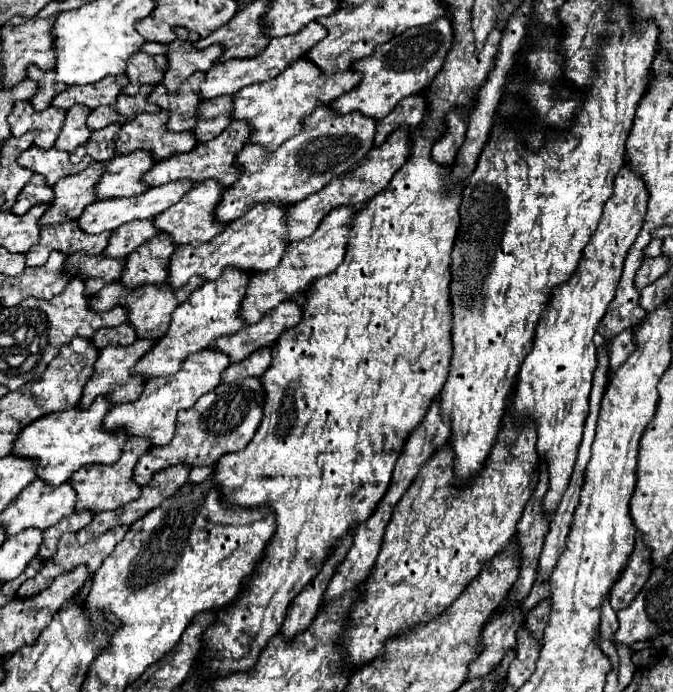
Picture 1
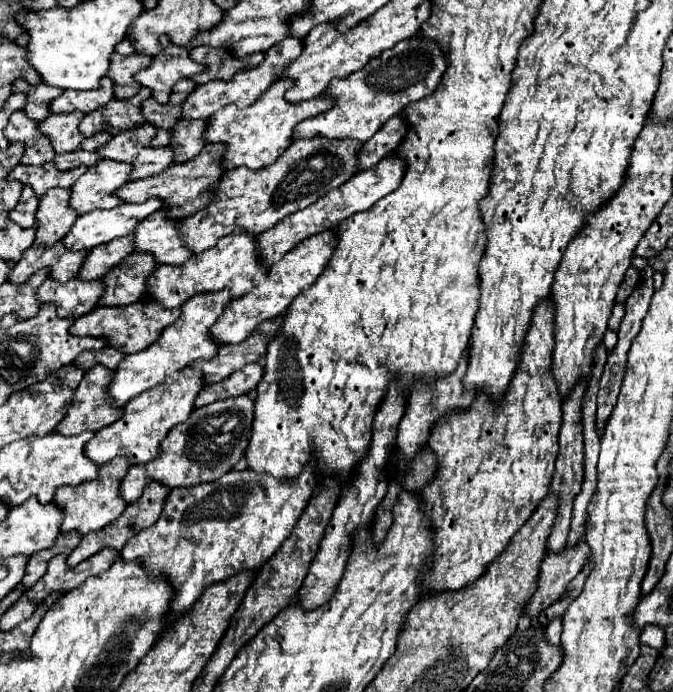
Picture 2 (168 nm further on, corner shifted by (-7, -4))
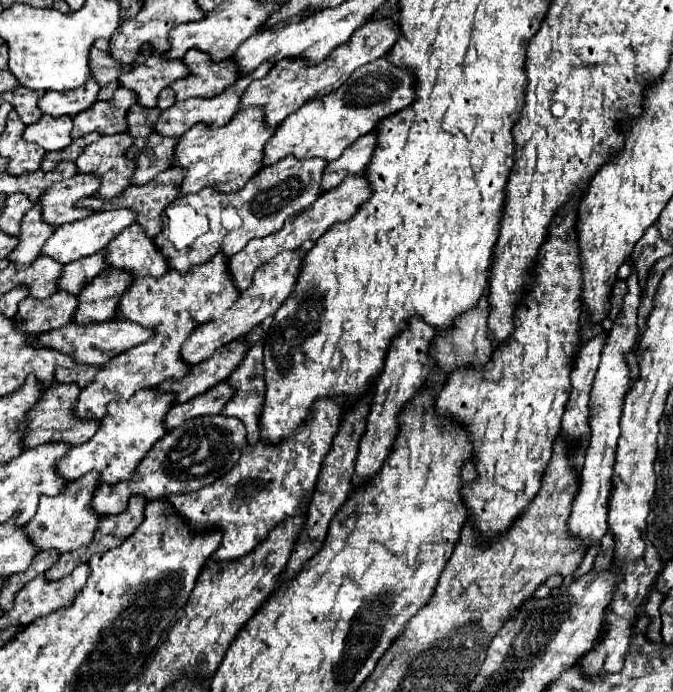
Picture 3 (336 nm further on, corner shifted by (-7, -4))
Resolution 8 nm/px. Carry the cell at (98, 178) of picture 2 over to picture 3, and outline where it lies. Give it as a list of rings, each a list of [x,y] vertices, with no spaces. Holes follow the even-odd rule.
[[[77,174],[69,180],[61,180],[53,184],[51,188],[45,190],[39,202],[43,220],[47,224],[61,226],[61,224],[75,222],[93,214],[93,210],[77,208],[75,202],[95,194],[97,188],[99,188],[99,178],[95,178],[93,174]]]

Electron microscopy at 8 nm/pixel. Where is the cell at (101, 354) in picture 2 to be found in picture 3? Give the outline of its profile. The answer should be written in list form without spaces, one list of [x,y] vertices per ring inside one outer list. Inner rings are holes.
[[[79,364],[79,366],[75,366],[75,368],[55,368],[55,380],[59,382],[59,384],[63,384],[63,382],[75,382],[75,384],[79,384],[79,388],[83,390],[91,380],[93,380],[93,376],[95,376],[95,372],[97,372],[99,368],[95,368],[95,366],[87,366],[87,364]]]

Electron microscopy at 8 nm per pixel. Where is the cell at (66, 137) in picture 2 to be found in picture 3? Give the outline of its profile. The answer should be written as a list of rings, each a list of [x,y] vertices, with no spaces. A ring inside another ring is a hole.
[[[43,114],[39,122],[23,130],[23,140],[39,144],[43,150],[63,150],[71,144],[71,128],[73,120],[69,116],[51,118]]]

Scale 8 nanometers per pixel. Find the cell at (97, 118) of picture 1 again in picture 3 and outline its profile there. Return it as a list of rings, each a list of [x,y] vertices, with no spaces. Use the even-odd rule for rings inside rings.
[[[79,112],[77,116],[73,116],[73,124],[75,124],[73,126],[73,140],[79,138],[79,136],[83,136],[83,134],[87,134],[87,132],[97,130],[95,124],[93,124],[93,120],[85,112]]]

